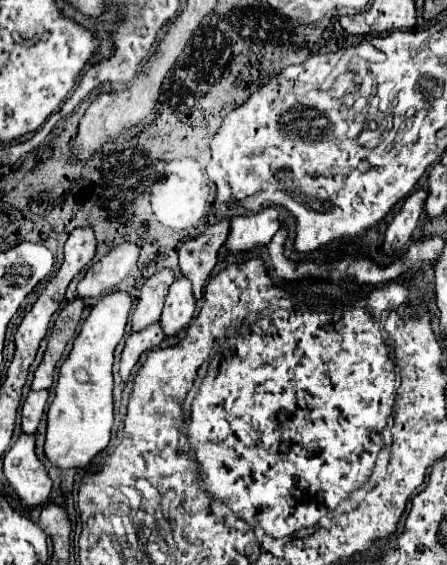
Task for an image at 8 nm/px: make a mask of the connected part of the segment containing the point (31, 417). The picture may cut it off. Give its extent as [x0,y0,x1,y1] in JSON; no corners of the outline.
[22,389,48,433]

